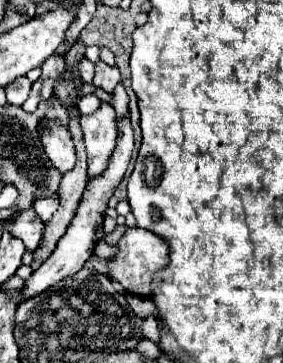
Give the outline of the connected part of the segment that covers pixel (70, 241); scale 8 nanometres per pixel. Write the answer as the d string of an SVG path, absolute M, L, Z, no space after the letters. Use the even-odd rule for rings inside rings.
M126 115L126 117L122 117L122 119L118 121L116 149L112 151L112 157L110 157L110 161L108 161L108 169L104 169L104 173L100 173L100 177L92 177L92 181L86 183L84 195L82 195L82 199L80 199L80 207L78 207L76 217L74 217L74 221L70 223L68 231L66 231L64 237L58 241L54 253L52 253L52 255L30 275L30 279L24 283L24 291L22 291L24 299L34 297L34 295L38 295L38 293L42 293L42 291L52 289L56 283L60 283L60 279L70 277L70 275L74 275L76 271L80 271L80 269L84 267L84 263L88 261L88 257L92 257L98 227L102 225L102 221L104 221L104 217L106 217L108 201L112 199L114 189L118 187L118 183L122 181L122 177L124 177L124 173L126 173L126 167L128 167L132 149L134 149L134 137L132 137L132 127L130 127L130 115Z

